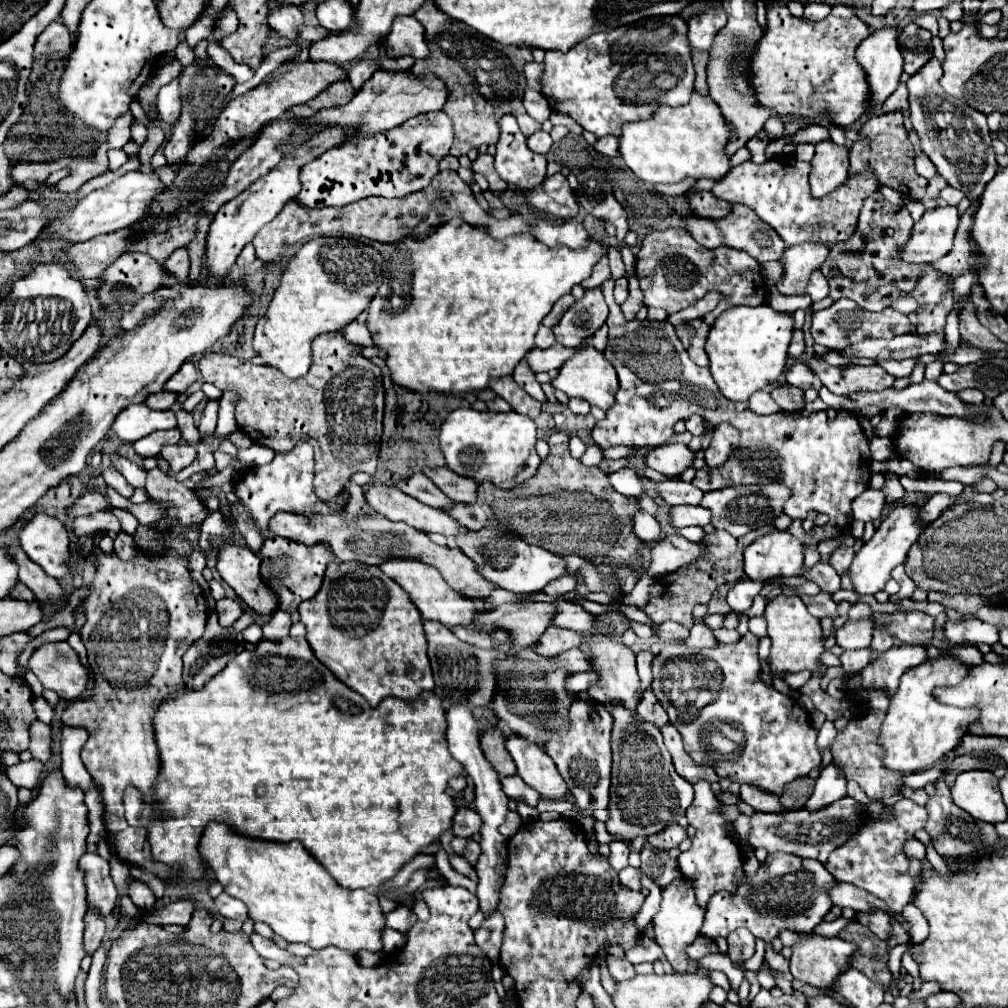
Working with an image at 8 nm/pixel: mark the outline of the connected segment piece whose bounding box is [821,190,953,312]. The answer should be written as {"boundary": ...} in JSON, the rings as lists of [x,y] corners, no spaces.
{"boundary":[[[879,190],[873,192],[863,202],[855,232],[849,236],[849,240],[837,242],[827,262],[821,266],[821,272],[829,282],[829,296],[833,300],[851,298],[861,308],[871,312],[881,312],[889,308],[901,296],[913,296],[919,308],[941,302],[943,294],[953,290],[953,282],[949,280],[949,276],[941,270],[935,270],[933,264],[909,266],[907,262],[901,262],[899,248],[909,242],[911,228],[913,220],[905,206],[887,202]]]}

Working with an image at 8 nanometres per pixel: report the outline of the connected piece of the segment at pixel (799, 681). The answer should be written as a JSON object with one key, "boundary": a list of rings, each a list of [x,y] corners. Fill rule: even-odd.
{"boundary":[[[804,670],[794,674],[786,674],[783,680],[793,689],[800,689],[807,680],[811,677],[811,672]]]}

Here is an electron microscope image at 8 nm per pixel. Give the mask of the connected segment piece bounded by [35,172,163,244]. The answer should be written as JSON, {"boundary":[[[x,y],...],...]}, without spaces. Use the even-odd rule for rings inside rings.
{"boundary":[[[127,172],[125,176],[121,176],[119,180],[111,182],[109,186],[105,186],[101,190],[95,190],[89,196],[85,196],[73,210],[57,216],[49,226],[43,228],[43,232],[39,232],[35,242],[37,244],[49,242],[49,240],[87,242],[87,240],[91,240],[95,236],[121,230],[121,228],[129,226],[131,222],[137,222],[145,214],[147,204],[153,200],[155,192],[161,190],[161,188],[163,188],[163,184],[161,184],[157,174]]]}

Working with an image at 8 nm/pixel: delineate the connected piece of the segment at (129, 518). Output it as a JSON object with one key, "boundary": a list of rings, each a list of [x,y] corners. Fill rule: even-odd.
{"boundary":[[[113,508],[113,514],[121,520],[121,526],[123,526],[123,532],[127,532],[127,534],[135,534],[135,530],[137,530],[137,526],[139,526],[139,522],[137,522],[137,518],[131,514],[131,512],[127,512],[127,510],[117,510],[117,508]]]}

